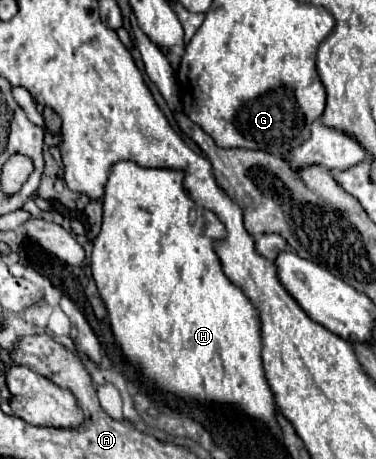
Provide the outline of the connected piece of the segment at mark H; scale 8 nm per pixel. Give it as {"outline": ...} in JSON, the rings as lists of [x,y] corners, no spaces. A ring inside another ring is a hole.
{"outline":[[[115,162],[111,166],[111,174],[109,180],[105,184],[105,196],[103,196],[103,226],[101,232],[97,234],[97,238],[93,240],[93,254],[91,254],[91,270],[93,270],[93,278],[97,282],[97,288],[101,292],[101,298],[107,306],[109,312],[109,322],[115,334],[115,340],[119,342],[121,350],[125,352],[125,356],[147,376],[149,382],[155,382],[161,390],[173,392],[189,402],[227,402],[227,404],[235,404],[237,408],[241,408],[245,414],[261,420],[261,422],[269,422],[275,412],[277,406],[273,402],[273,394],[271,388],[265,380],[263,374],[263,366],[261,366],[261,336],[259,336],[259,318],[257,318],[257,310],[253,310],[253,304],[245,298],[245,294],[241,290],[237,290],[237,286],[233,286],[233,282],[229,282],[229,278],[223,272],[221,260],[215,252],[215,244],[219,242],[219,238],[225,238],[225,226],[219,220],[219,216],[211,210],[203,210],[201,206],[197,206],[191,196],[185,192],[185,172],[183,170],[173,170],[173,168],[143,168],[135,162]],[[191,210],[195,210],[195,222],[189,220]]]}

